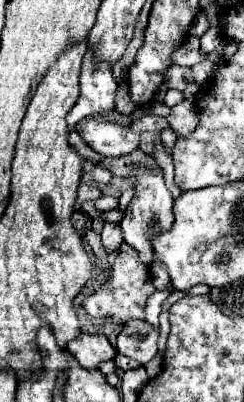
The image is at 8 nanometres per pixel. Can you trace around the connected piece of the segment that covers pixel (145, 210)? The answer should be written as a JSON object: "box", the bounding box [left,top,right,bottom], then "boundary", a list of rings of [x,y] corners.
{"box":[119,164,173,264],"boundary":[[[131,164],[129,166],[129,174],[125,176],[127,180],[133,182],[133,198],[131,198],[131,204],[128,205],[123,219],[119,223],[121,230],[123,230],[123,240],[133,246],[137,252],[139,252],[139,258],[141,262],[147,262],[151,264],[153,262],[153,250],[151,250],[151,242],[149,242],[149,222],[153,218],[159,218],[163,220],[163,230],[171,228],[171,222],[173,222],[173,196],[169,194],[167,186],[165,186],[165,180],[163,180],[163,170],[159,166],[141,166],[141,164]]]}

